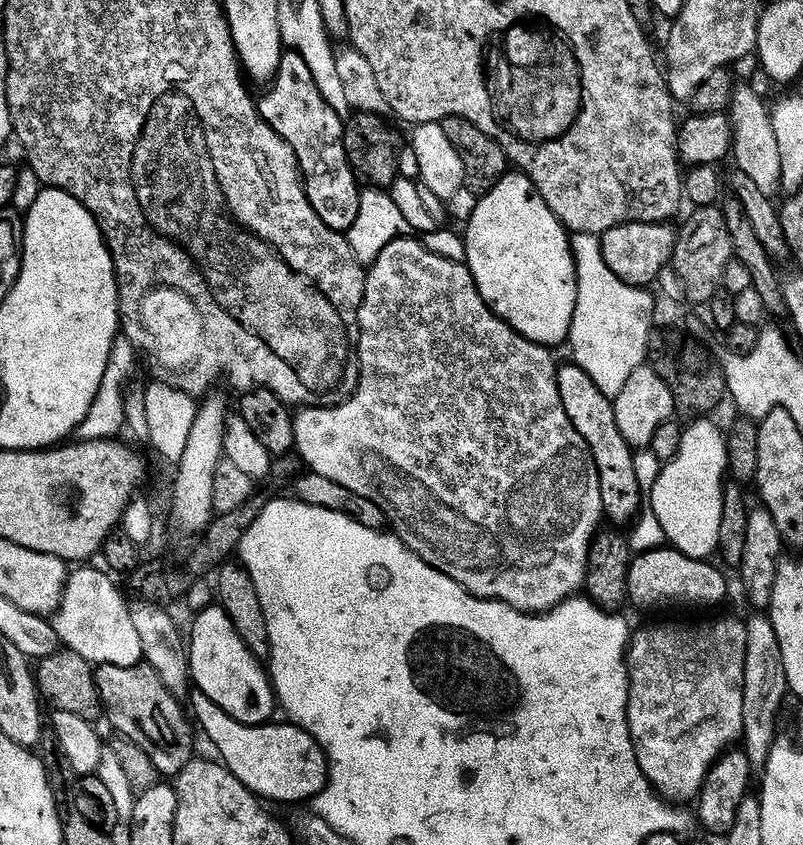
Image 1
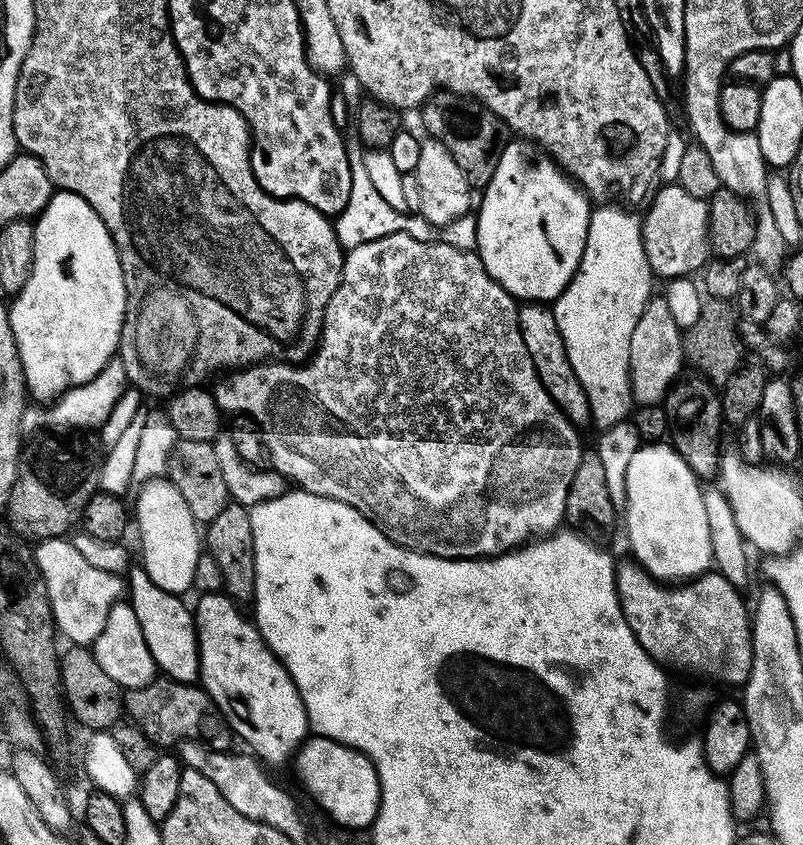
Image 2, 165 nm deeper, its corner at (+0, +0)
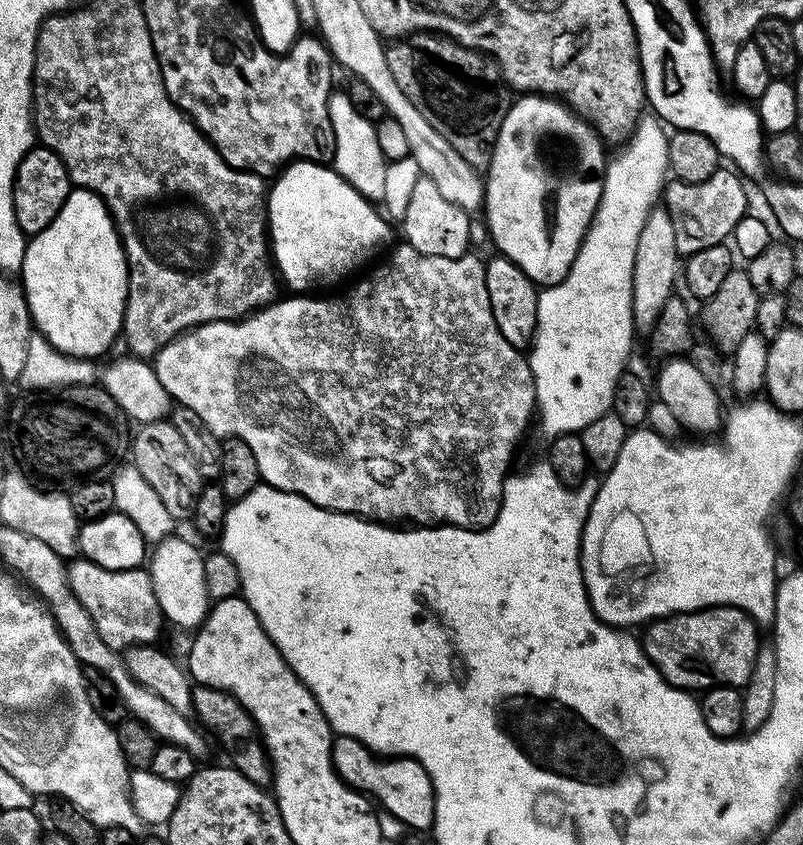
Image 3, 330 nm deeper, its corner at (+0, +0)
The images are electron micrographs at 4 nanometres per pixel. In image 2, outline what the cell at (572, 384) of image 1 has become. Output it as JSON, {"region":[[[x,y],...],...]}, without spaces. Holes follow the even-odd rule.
{"region":[[[544,302],[521,303],[518,308],[518,326],[522,330],[522,342],[526,342],[526,350],[530,350],[534,370],[538,370],[538,378],[542,378],[542,386],[546,386],[550,398],[554,398],[567,420],[577,426],[588,424],[592,419],[590,402],[586,398],[586,390],[582,390],[582,382],[578,382],[578,374],[574,374],[574,366],[570,366],[570,358],[566,354],[566,346],[551,307]]]}

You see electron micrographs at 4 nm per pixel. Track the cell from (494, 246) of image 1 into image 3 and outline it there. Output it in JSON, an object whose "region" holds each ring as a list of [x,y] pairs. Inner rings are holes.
{"region":[[[524,94],[511,101],[502,130],[492,151],[492,165],[486,173],[483,207],[488,208],[486,223],[495,251],[521,268],[537,286],[556,284],[570,270],[592,215],[600,205],[604,189],[605,141],[582,117],[559,99],[539,94]]]}

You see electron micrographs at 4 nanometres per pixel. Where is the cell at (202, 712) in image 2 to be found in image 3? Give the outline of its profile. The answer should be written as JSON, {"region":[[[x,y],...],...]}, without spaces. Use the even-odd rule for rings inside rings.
{"region":[[[196,684],[192,690],[192,712],[195,719],[209,733],[212,731],[220,739],[221,746],[232,755],[231,767],[238,769],[246,779],[260,788],[267,789],[272,784],[272,761],[268,759],[260,729],[253,722],[252,715],[238,702],[238,698],[234,698],[230,692]]]}

